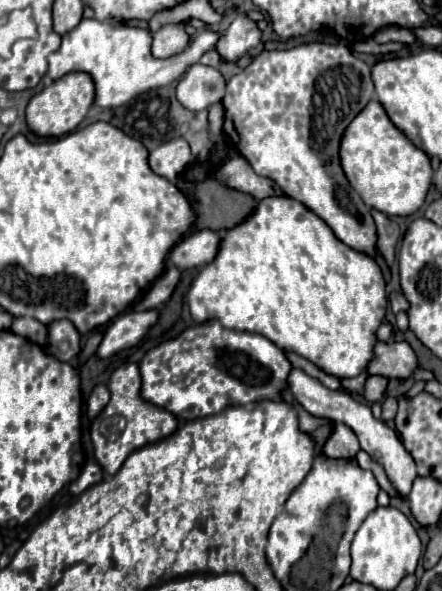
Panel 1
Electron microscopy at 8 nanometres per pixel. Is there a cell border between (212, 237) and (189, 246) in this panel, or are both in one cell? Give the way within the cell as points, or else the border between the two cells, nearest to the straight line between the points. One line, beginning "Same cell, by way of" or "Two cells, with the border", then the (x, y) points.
Same cell, by way of (201, 241)

